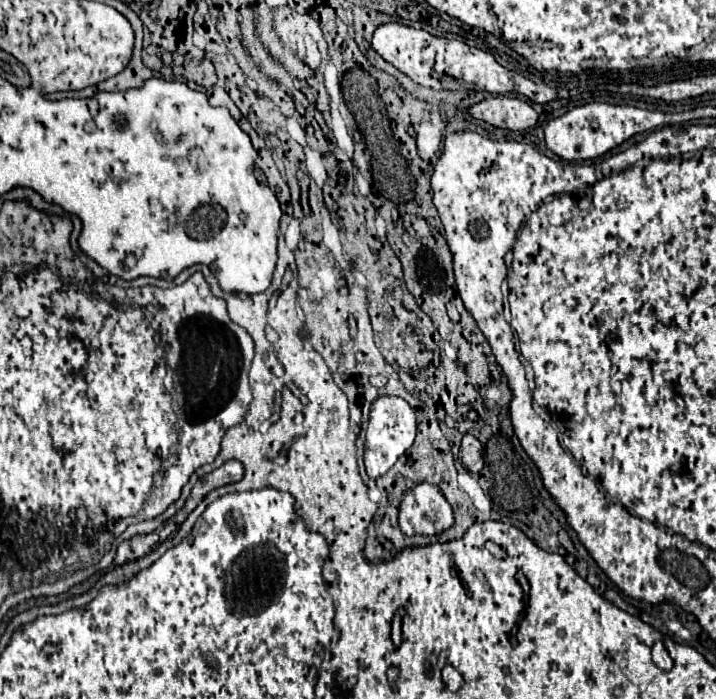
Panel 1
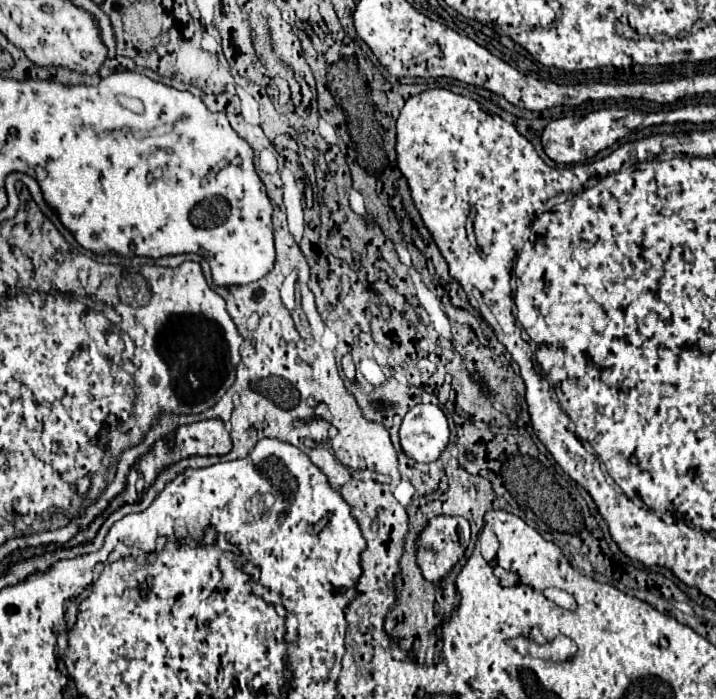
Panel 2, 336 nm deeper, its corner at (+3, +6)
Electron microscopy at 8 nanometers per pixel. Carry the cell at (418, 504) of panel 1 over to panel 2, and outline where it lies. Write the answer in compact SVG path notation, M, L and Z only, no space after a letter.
M438 516L428 522L418 540L418 566L424 578L440 584L470 544L470 524L460 516Z

